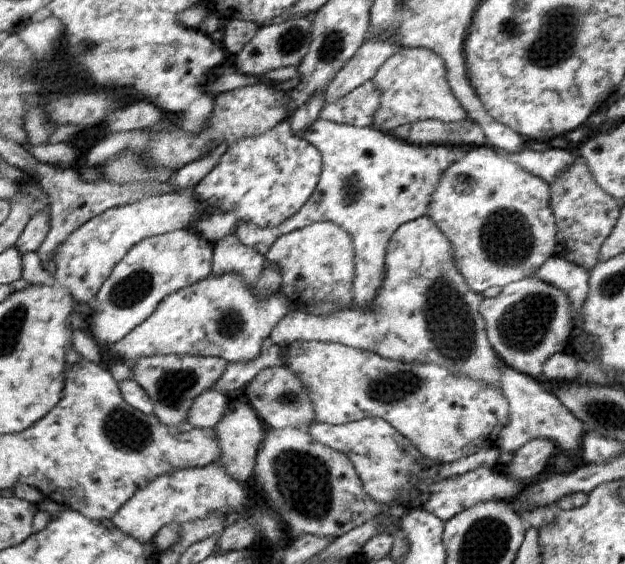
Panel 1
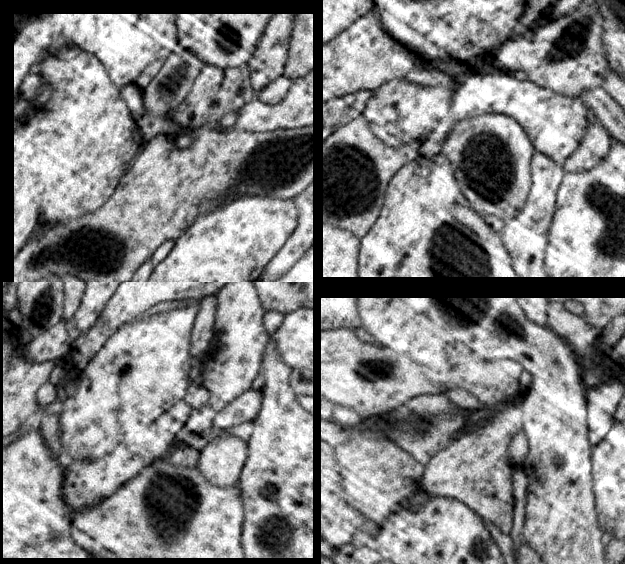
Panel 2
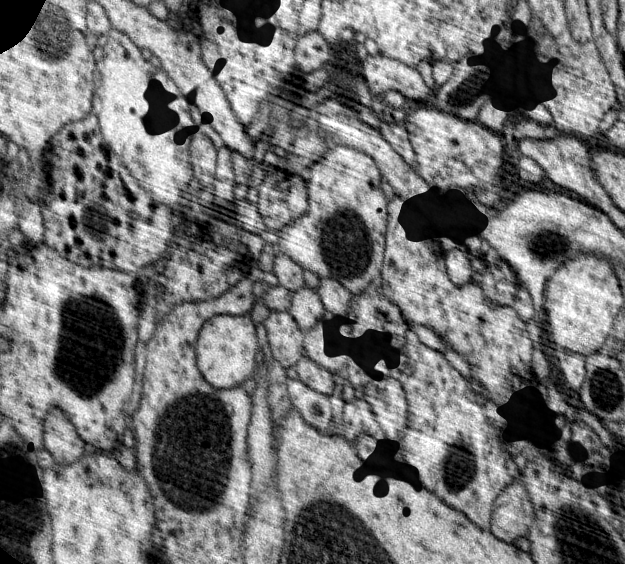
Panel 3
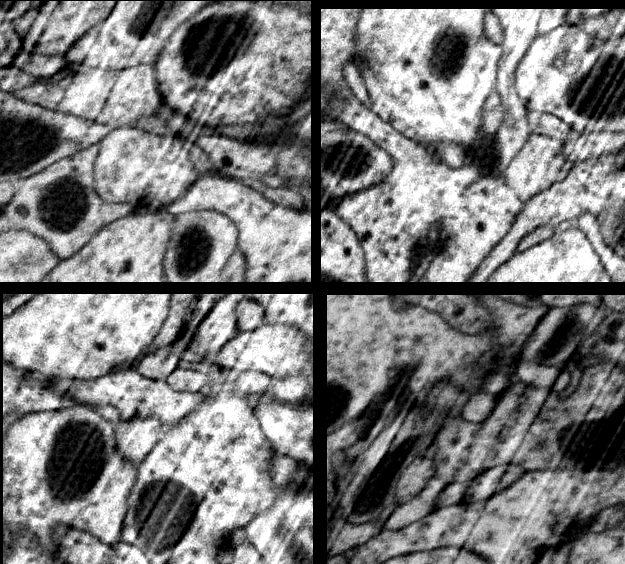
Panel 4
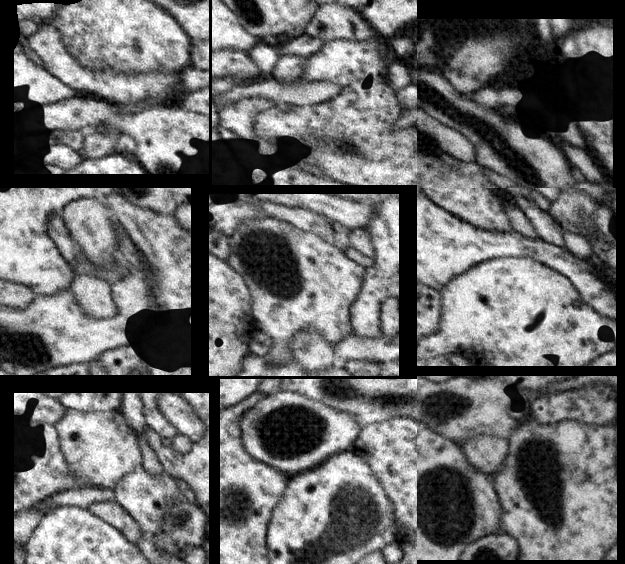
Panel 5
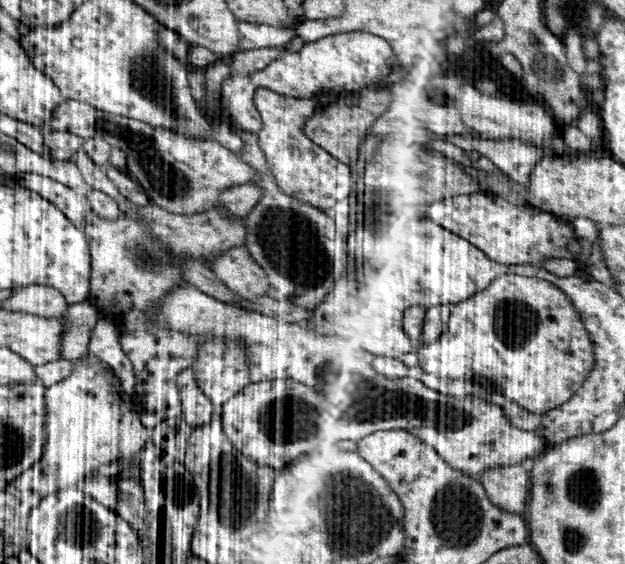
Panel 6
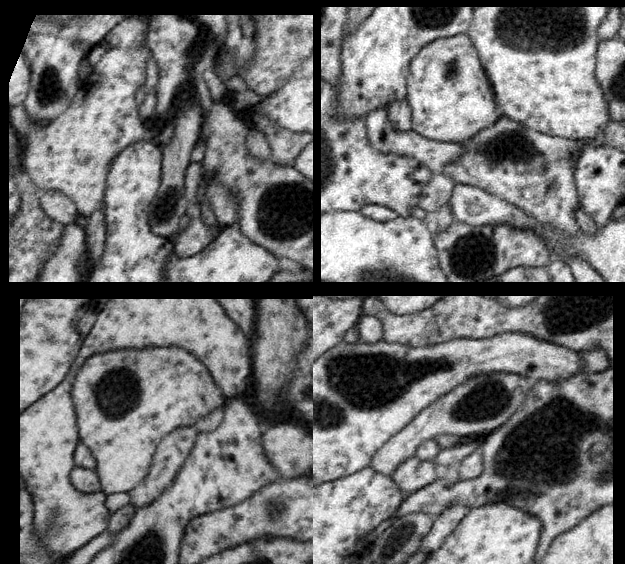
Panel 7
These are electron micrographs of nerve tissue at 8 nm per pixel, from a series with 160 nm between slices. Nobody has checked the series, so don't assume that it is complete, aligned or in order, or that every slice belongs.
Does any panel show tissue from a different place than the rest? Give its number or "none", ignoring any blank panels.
3

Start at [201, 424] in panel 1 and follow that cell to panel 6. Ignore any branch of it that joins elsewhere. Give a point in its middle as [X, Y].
[507, 487]

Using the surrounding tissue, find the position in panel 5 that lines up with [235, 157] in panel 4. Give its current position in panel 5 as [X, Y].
[97, 126]

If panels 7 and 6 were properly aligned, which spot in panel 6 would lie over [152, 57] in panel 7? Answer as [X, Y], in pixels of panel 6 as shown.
[481, 54]

